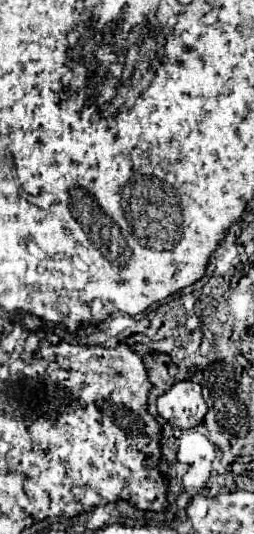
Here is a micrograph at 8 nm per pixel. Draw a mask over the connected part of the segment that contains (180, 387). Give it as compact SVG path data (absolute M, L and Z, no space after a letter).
M178 382L166 394L156 400L158 414L174 428L186 430L202 422L208 406L202 398L200 384L196 382Z

